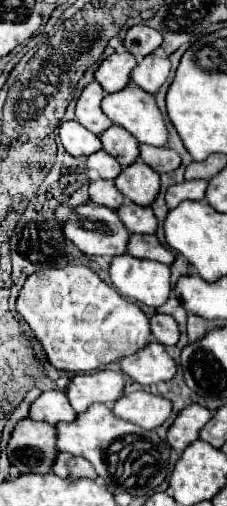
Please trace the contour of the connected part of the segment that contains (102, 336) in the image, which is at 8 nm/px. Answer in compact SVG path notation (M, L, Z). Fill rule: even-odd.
M68 265L64 269L40 269L32 273L18 295L16 307L46 351L48 361L56 369L72 373L88 373L102 365L118 363L122 357L144 349L152 337L148 315L134 301L122 297L114 287L106 285L92 269L82 265Z

